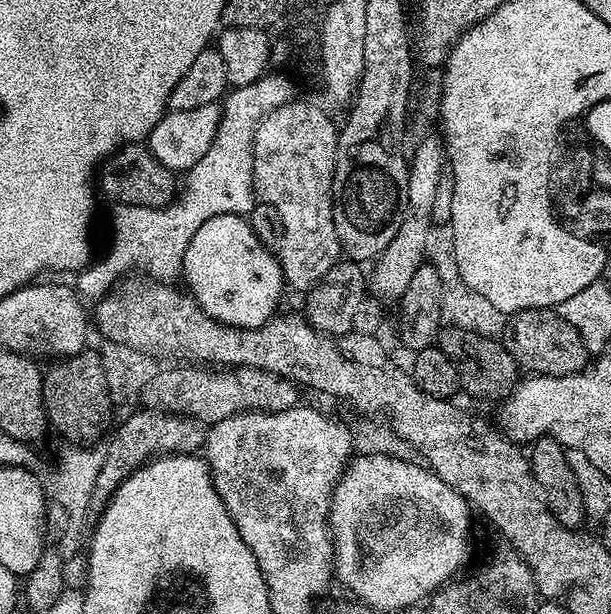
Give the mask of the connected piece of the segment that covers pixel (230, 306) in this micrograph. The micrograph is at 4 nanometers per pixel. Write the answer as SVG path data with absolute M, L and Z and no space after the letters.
M239 214L212 216L187 244L187 252L181 261L183 282L186 282L188 293L193 295L199 308L206 316L223 325L238 326L241 329L259 328L265 321L278 313L277 305L281 302L283 275L278 255L268 250L255 236L248 217Z

